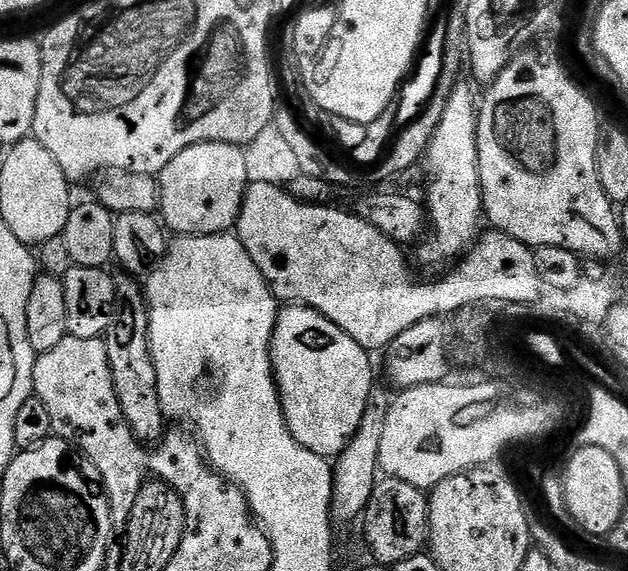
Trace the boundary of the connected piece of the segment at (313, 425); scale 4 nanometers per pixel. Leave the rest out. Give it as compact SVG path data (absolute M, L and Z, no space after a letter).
M289 304L276 313L272 335L272 375L280 392L280 405L290 434L306 450L335 458L354 438L373 394L369 349L358 346L334 322L313 308Z

